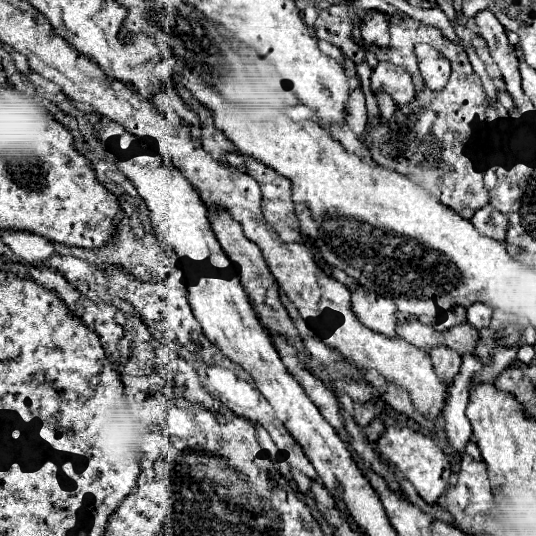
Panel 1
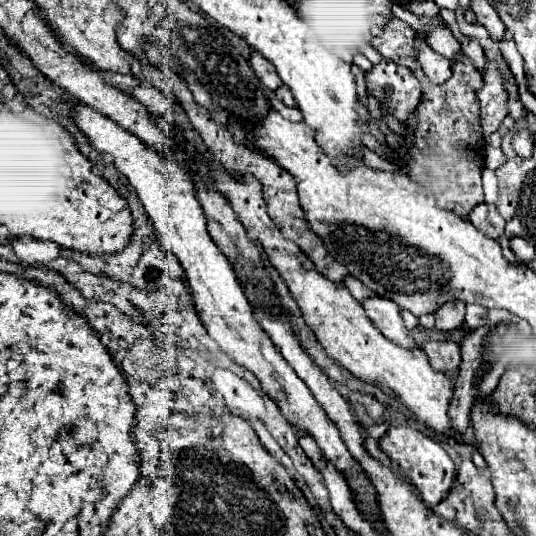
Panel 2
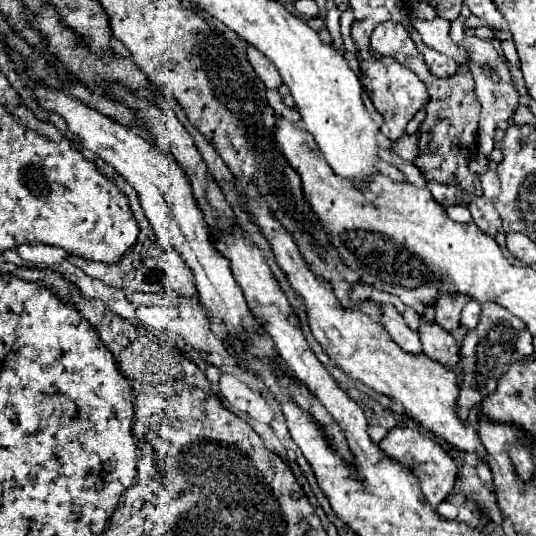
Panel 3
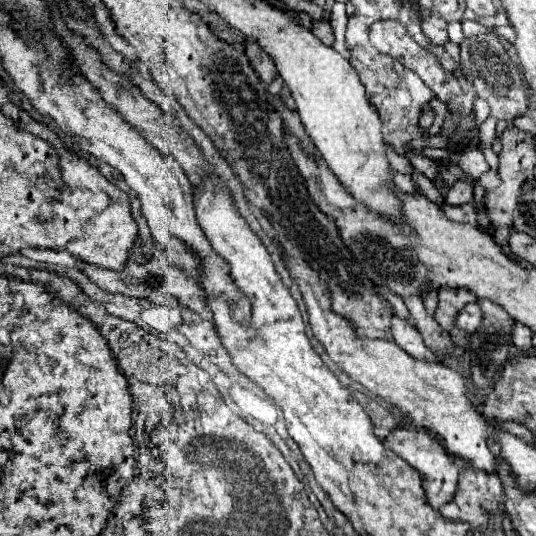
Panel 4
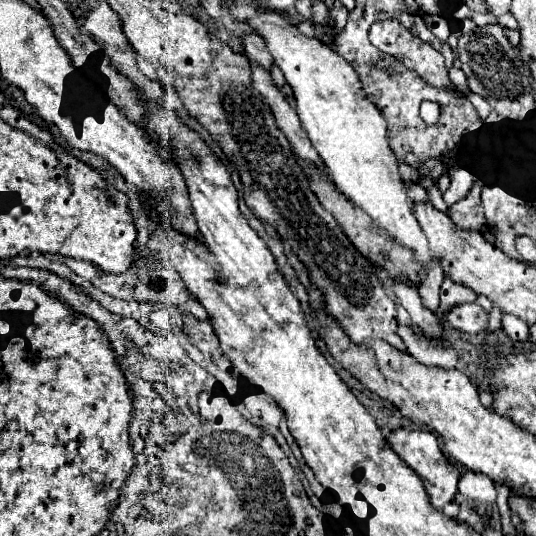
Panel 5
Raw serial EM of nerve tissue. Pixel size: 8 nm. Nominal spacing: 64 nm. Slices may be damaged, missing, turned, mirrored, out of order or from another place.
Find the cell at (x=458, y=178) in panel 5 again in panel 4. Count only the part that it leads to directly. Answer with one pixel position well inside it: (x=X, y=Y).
(x=462, y=192)

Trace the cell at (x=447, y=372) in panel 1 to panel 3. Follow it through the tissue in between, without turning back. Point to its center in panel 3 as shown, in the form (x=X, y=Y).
(x=438, y=344)

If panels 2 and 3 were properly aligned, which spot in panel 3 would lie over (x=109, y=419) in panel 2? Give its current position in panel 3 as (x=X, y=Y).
(x=109, y=419)

